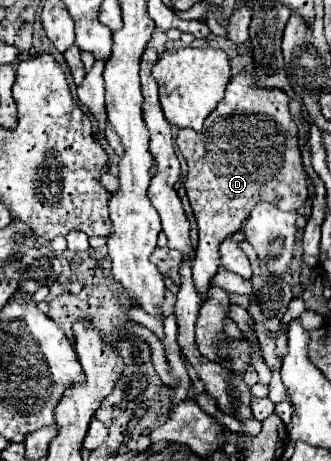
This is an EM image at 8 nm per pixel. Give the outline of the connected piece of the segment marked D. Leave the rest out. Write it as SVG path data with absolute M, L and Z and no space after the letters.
M239 73L229 81L225 97L205 119L201 133L179 131L177 147L189 165L185 189L199 225L193 283L203 299L221 265L217 263L221 241L241 229L255 203L267 201L283 211L297 211L305 203L307 175L301 167L297 139L299 131L289 113L287 93L255 87L255 77L249 73Z

